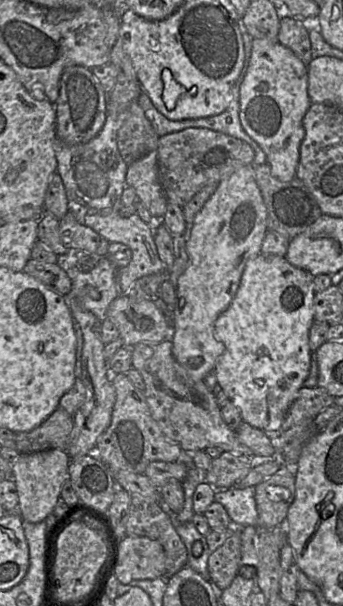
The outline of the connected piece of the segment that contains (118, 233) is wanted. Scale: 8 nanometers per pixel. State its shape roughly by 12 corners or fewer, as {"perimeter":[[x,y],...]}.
{"perimeter":[[118,114],[93,139],[57,137],[56,172],[68,211],[132,252],[121,292],[162,273],[154,231],[118,209],[129,165],[117,147]]}

